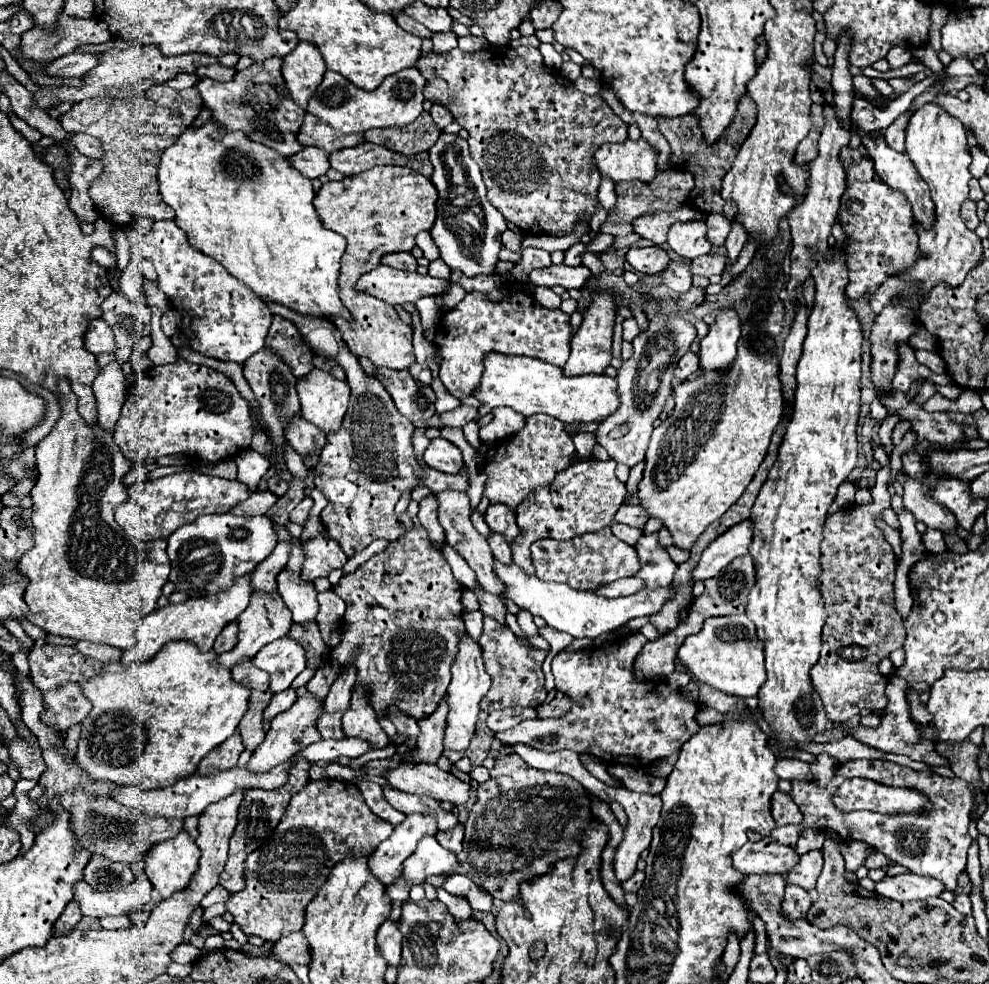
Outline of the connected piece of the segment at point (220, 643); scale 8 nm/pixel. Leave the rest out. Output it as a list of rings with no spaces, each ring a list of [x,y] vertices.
[[[232,621],[232,623],[228,623],[228,625],[222,629],[222,633],[216,637],[216,641],[214,641],[214,651],[216,651],[216,653],[230,651],[230,649],[234,647],[234,643],[236,643],[236,637],[238,637],[238,623]]]

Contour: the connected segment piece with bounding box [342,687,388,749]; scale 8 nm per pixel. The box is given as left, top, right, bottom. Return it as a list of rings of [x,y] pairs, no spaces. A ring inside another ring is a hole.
[[[352,691],[352,707],[342,717],[342,731],[346,737],[358,737],[370,743],[372,749],[384,749],[388,745],[388,735],[382,731],[374,709],[368,705],[366,691]]]

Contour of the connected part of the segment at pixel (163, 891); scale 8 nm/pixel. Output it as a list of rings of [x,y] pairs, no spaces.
[[[182,831],[166,843],[156,843],[142,861],[154,889],[162,899],[170,899],[174,893],[184,891],[198,873],[200,849],[188,833]]]

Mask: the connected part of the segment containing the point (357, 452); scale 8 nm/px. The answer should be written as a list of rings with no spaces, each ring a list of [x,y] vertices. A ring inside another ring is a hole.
[[[270,307],[270,311],[274,315],[290,319],[296,327],[302,327],[302,329],[328,327],[334,331],[334,337],[338,341],[338,353],[332,359],[338,365],[342,365],[346,373],[346,383],[352,389],[350,407],[346,411],[340,431],[326,437],[328,441],[320,451],[318,465],[312,471],[314,471],[314,485],[328,499],[328,505],[320,515],[326,527],[326,535],[338,541],[348,557],[368,547],[374,539],[384,537],[388,541],[394,541],[404,533],[404,527],[400,524],[397,515],[394,515],[394,505],[398,503],[402,493],[414,491],[422,483],[432,493],[444,491],[444,489],[456,489],[456,491],[468,489],[466,477],[448,475],[432,467],[422,469],[412,445],[412,433],[416,427],[404,415],[398,413],[384,385],[378,379],[366,375],[358,357],[350,353],[346,343],[340,339],[338,329],[332,327],[328,319],[320,319],[320,321],[302,319],[302,315],[290,315],[286,307]]]

